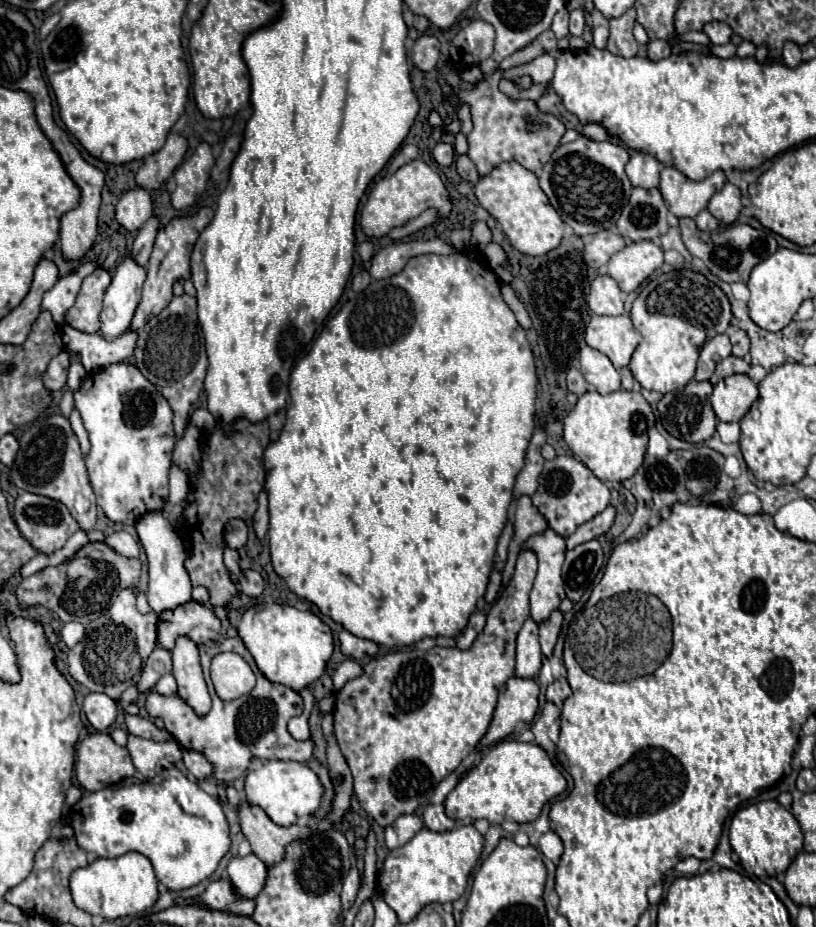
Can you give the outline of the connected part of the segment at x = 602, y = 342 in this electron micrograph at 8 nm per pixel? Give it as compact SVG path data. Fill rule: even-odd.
M592 315L586 327L586 343L604 353L612 365L620 369L630 363L630 357L640 343L640 333L634 329L630 315Z

